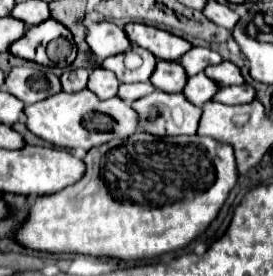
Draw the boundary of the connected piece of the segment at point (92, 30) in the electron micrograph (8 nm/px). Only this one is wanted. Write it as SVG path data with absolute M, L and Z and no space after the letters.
M107 21L87 25L85 43L93 51L93 55L101 61L111 55L119 55L131 47L123 29L117 27L115 23L107 23Z

